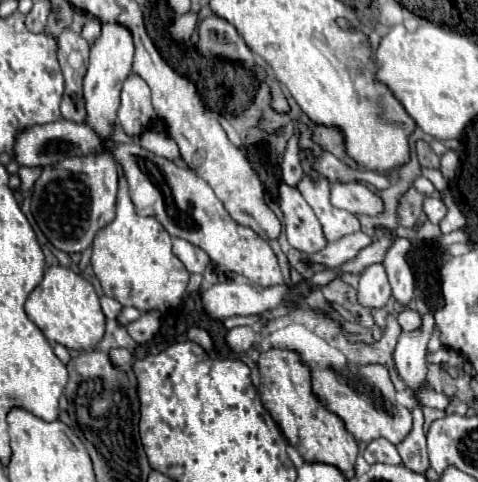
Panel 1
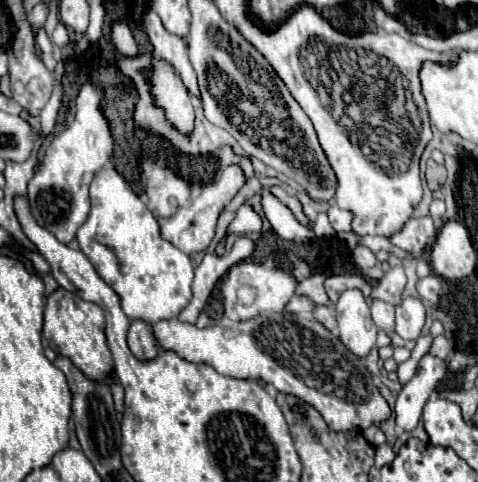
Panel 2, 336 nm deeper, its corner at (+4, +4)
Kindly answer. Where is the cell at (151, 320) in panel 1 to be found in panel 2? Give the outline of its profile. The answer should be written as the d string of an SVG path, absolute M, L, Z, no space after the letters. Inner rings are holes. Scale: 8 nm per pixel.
M134 321L128 329L128 347L140 361L156 359L160 353L160 347L152 335L152 329L146 321Z

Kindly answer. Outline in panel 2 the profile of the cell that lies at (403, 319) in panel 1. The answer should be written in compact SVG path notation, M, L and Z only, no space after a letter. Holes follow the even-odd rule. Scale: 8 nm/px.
M426 353L418 365L420 371L412 377L412 381L406 387L402 387L394 405L396 425L404 431L416 429L426 399L434 393L438 381L446 373L446 363L438 357L432 357L430 353Z

